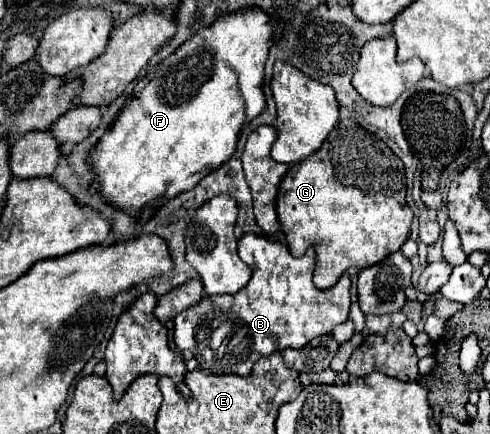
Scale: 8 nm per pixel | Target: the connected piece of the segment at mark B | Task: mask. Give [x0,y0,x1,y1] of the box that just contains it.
[174,234,350,376]

